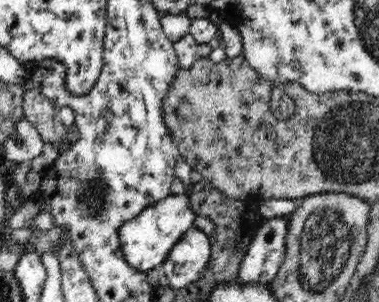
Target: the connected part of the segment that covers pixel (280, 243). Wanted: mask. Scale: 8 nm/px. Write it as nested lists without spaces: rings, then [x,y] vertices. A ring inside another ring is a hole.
[[[285,216],[264,220],[249,244],[236,281],[241,284],[257,282],[269,286],[287,255],[285,237],[287,237]]]

